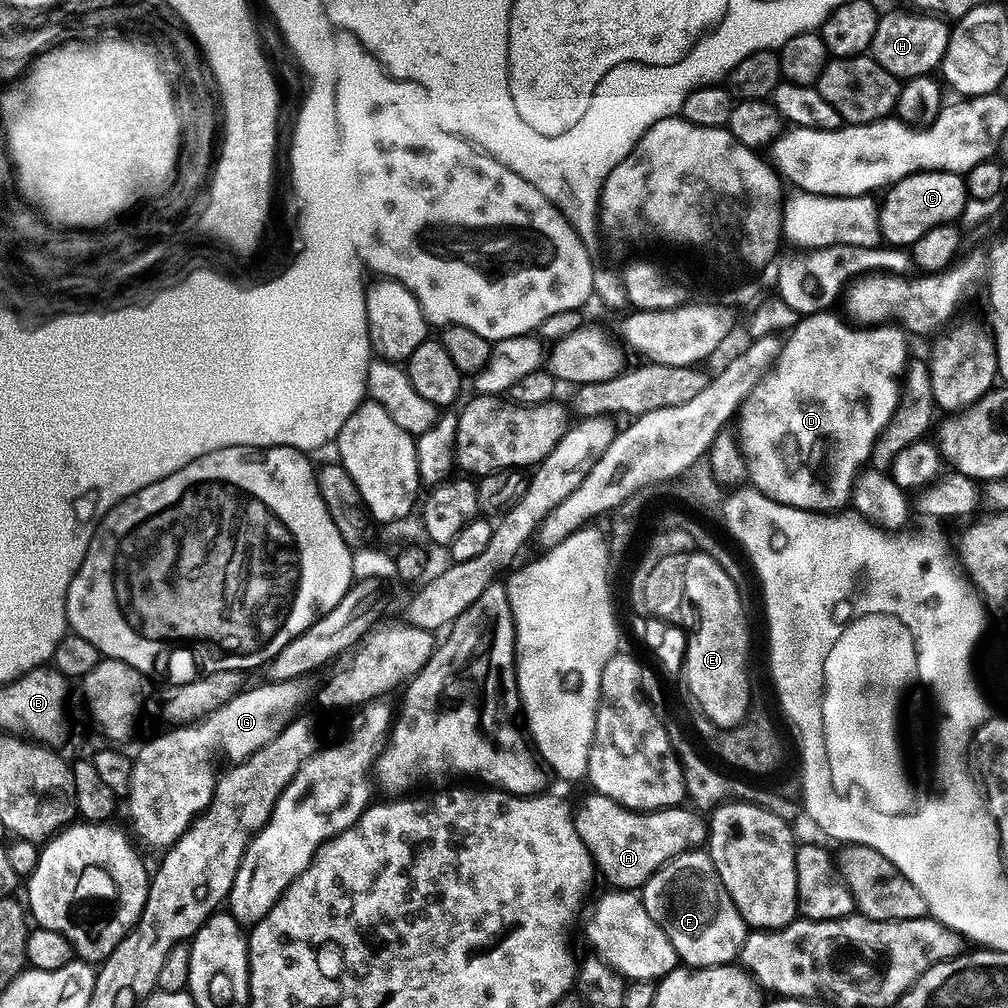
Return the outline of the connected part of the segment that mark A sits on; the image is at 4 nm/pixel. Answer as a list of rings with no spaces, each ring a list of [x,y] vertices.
[[[591,794],[580,805],[575,805],[574,819],[576,829],[592,855],[592,863],[609,880],[611,887],[616,890],[640,890],[644,883],[659,870],[663,864],[669,864],[678,854],[699,849],[708,839],[708,826],[699,811],[688,806],[674,808],[657,808],[655,810],[637,810],[624,808],[608,796]]]

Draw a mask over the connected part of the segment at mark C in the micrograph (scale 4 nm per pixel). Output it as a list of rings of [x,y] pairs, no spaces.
[[[915,172],[891,185],[883,196],[878,204],[880,234],[892,246],[911,246],[926,230],[959,221],[969,198],[965,177],[958,172]]]

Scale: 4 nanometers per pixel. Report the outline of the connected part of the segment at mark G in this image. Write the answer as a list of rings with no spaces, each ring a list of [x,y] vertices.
[[[300,680],[261,685],[261,688],[240,691],[230,702],[195,724],[164,730],[168,732],[146,741],[140,753],[135,753],[126,803],[137,834],[150,847],[171,848],[193,821],[207,811],[216,790],[216,755],[219,752],[225,752],[232,764],[241,764],[297,719],[299,712],[296,711],[304,698]]]

